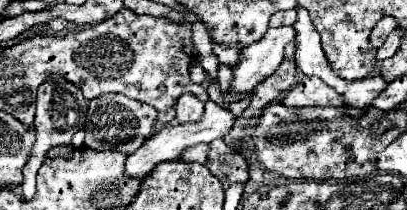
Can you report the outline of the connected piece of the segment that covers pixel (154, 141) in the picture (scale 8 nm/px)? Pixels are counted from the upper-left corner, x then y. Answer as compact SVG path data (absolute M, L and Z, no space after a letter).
M205 102L205 114L199 122L189 122L185 126L167 126L163 130L159 130L157 134L153 134L143 146L141 150L137 150L135 154L127 156L127 162L125 162L125 176L127 178L143 178L147 172L153 170L153 166L157 166L159 162L165 162L165 160L175 160L177 156L181 156L181 152L185 152L185 148L191 148L195 144L201 144L201 142L213 142L215 138L223 138L235 124L235 116L227 110L227 108L221 108L219 104L215 102Z

